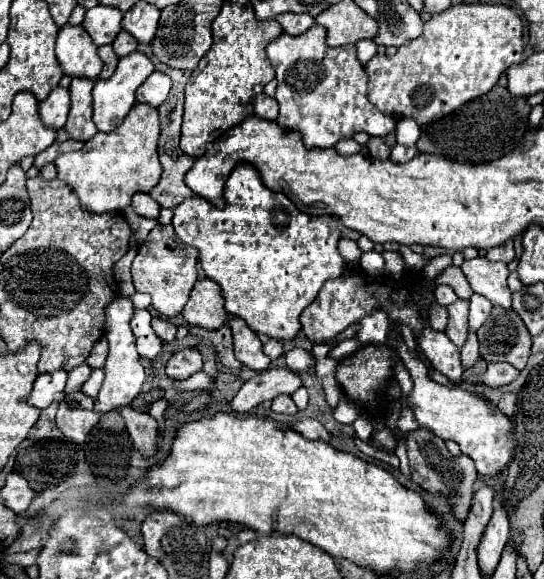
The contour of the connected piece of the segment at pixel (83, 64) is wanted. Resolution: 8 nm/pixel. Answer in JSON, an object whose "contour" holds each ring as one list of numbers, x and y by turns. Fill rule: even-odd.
{"contour":[[81,24,61,26,57,34,57,46,55,46,57,60,65,74,79,78,91,78,97,80,103,62,97,54,97,46,91,42,87,30,83,30]]}

